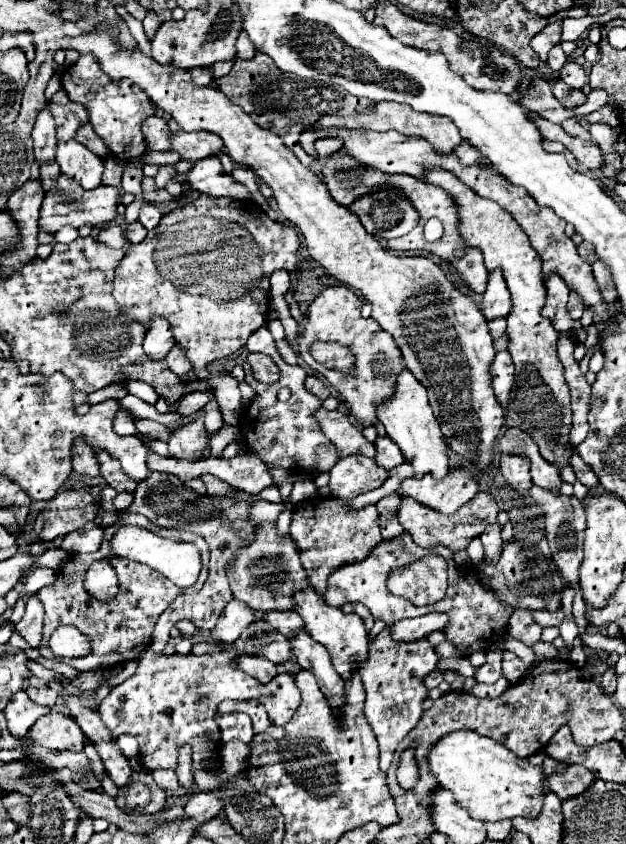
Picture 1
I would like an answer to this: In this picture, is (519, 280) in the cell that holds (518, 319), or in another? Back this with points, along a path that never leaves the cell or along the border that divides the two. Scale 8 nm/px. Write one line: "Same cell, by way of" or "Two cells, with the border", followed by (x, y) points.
Same cell, by way of (522, 300)

